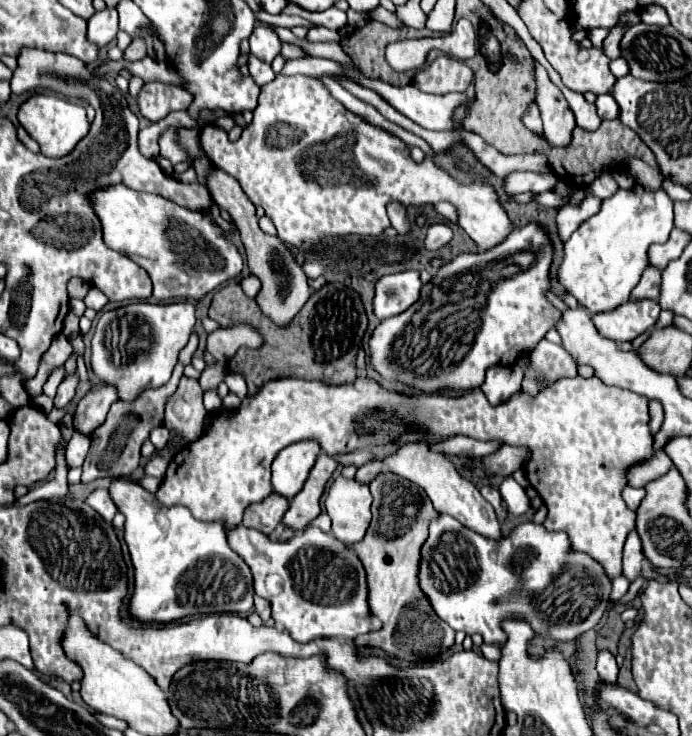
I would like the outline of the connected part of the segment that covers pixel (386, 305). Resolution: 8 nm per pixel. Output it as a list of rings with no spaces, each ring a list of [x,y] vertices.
[[[417,270],[385,274],[375,282],[373,312],[379,320],[397,316],[405,312],[417,298],[421,290],[421,280]]]

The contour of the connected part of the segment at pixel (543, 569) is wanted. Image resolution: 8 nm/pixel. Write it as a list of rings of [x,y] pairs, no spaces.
[[[439,512],[439,516],[429,522],[429,536],[421,546],[419,588],[443,622],[469,636],[481,634],[485,642],[505,642],[505,634],[501,632],[501,620],[505,616],[527,618],[537,632],[529,652],[541,654],[543,648],[561,644],[563,640],[573,640],[599,624],[609,604],[611,580],[605,572],[601,572],[601,566],[595,560],[569,552],[569,538],[563,532],[545,532],[541,524],[525,522],[509,536],[501,538],[501,544],[493,544],[493,540],[485,540],[483,536],[469,532],[469,528],[461,526],[461,522]]]

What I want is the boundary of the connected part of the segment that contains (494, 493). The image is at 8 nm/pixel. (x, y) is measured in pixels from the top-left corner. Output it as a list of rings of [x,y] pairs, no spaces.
[[[483,486],[483,488],[481,488],[481,494],[483,494],[483,498],[485,498],[487,502],[493,504],[493,508],[498,515],[505,513],[501,505],[502,499],[497,488],[493,488],[493,486]]]

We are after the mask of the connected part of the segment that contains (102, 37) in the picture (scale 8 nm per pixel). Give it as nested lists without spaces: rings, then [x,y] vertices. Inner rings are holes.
[[[105,8],[101,12],[95,12],[89,18],[89,30],[87,38],[97,44],[97,46],[107,46],[115,34],[117,34],[117,10],[115,8]]]

